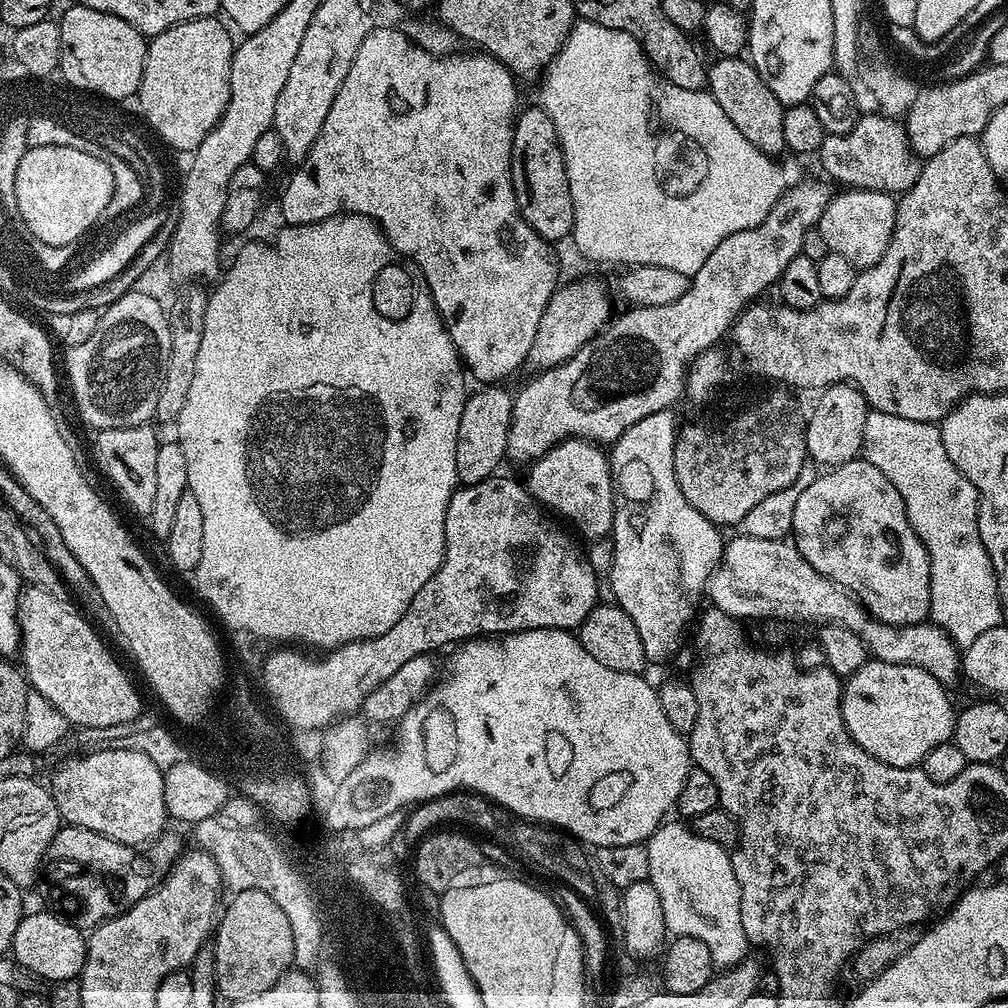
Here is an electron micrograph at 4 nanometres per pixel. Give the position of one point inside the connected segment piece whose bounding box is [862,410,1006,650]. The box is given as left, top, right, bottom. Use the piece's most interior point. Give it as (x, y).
(942, 504)

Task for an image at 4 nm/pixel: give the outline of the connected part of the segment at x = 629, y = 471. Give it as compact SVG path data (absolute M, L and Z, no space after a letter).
M671 411L655 412L644 419L642 431L644 436L635 436L635 431L629 430L624 435L618 437L610 448L610 463L612 466L612 486L616 489L616 509L614 510L614 522L610 539L613 544L612 568L608 572L609 586L612 587L611 599L623 612L630 614L630 622L638 630L638 638L642 638L642 650L646 650L646 658L653 665L660 664L663 660L668 660L680 648L680 643L684 640L684 627L697 615L696 607L700 604L700 596L705 595L708 587L708 579L712 577L712 572L716 569L716 563L720 560L720 555L724 552L726 543L725 537L720 537L721 529L717 525L711 524L705 516L698 514L690 502L686 502L686 494L678 486L678 478L674 474L674 446L676 445L676 434L678 423L672 417Z

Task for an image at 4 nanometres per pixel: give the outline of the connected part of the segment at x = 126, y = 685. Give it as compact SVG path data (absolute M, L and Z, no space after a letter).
M35 586L25 587L20 594L19 622L18 656L24 659L22 671L31 691L46 698L72 726L104 728L141 719L135 686L72 602Z

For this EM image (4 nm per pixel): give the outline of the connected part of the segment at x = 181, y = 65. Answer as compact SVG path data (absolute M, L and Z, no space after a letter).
M216 18L187 20L147 41L148 53L144 59L141 82L144 86L144 109L150 113L147 126L165 145L168 143L185 154L195 152L202 138L214 130L230 98L230 62L234 40L228 37L229 29L224 29L218 21Z

